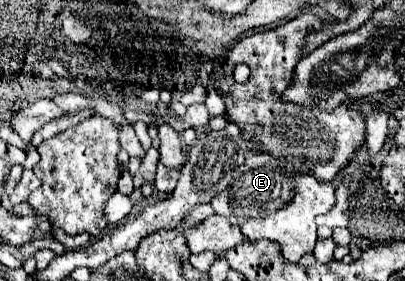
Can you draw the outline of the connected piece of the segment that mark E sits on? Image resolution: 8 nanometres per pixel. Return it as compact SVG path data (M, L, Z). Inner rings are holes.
M249 152L245 164L233 172L231 184L213 198L213 210L227 216L249 240L267 238L277 242L289 262L299 262L307 252L313 252L317 242L315 216L329 212L335 206L335 186L319 182L311 174L301 174L287 158Z

